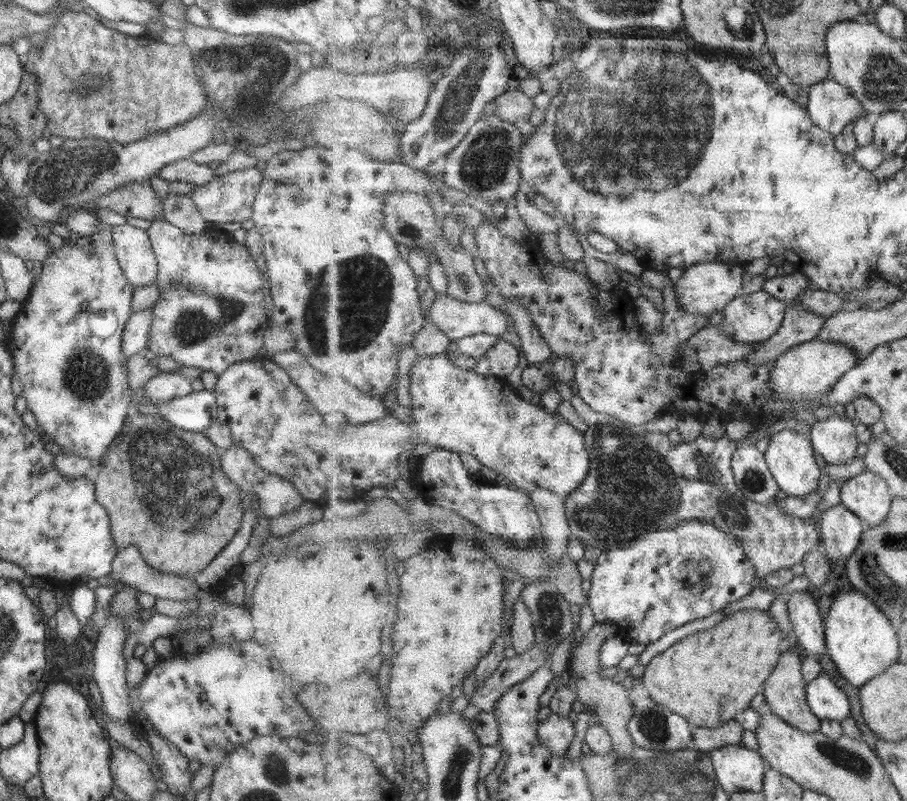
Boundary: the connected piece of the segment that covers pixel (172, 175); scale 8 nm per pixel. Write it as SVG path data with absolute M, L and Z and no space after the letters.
M191 159L169 162L165 167L156 170L156 176L165 182L193 182L202 185L215 178L215 174L207 165L197 164Z

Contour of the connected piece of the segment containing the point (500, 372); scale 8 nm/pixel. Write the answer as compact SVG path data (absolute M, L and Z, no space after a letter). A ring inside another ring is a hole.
M498 340L483 358L476 360L473 370L487 378L506 379L519 366L519 351L511 342Z

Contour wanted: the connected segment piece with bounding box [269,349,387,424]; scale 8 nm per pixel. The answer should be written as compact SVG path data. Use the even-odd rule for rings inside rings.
M295 350L278 352L269 356L277 366L280 366L290 378L290 381L305 395L305 398L322 414L343 413L351 423L365 424L375 420L379 421L387 417L387 408L383 404L383 398L367 394L353 386L342 375L332 377L315 370L307 364L307 361Z

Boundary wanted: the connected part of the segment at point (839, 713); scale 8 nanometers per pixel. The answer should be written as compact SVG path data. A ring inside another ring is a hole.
M825 673L808 682L806 695L811 710L823 721L842 723L850 717L851 704L847 694Z

